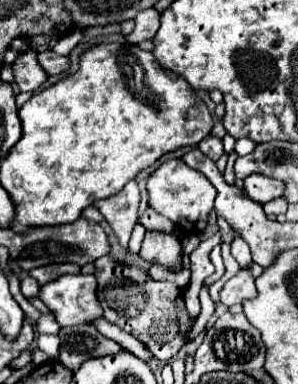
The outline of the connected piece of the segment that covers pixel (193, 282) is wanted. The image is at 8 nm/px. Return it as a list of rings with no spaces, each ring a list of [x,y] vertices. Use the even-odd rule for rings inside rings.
[[[217,232],[212,239],[208,241],[202,241],[192,253],[190,253],[190,271],[192,271],[192,279],[190,279],[190,289],[184,293],[184,299],[186,299],[186,307],[192,307],[190,315],[198,317],[200,313],[200,301],[198,301],[198,295],[200,295],[200,289],[202,289],[202,281],[214,273],[214,265],[210,261],[210,251],[214,245],[221,244],[221,234]]]

